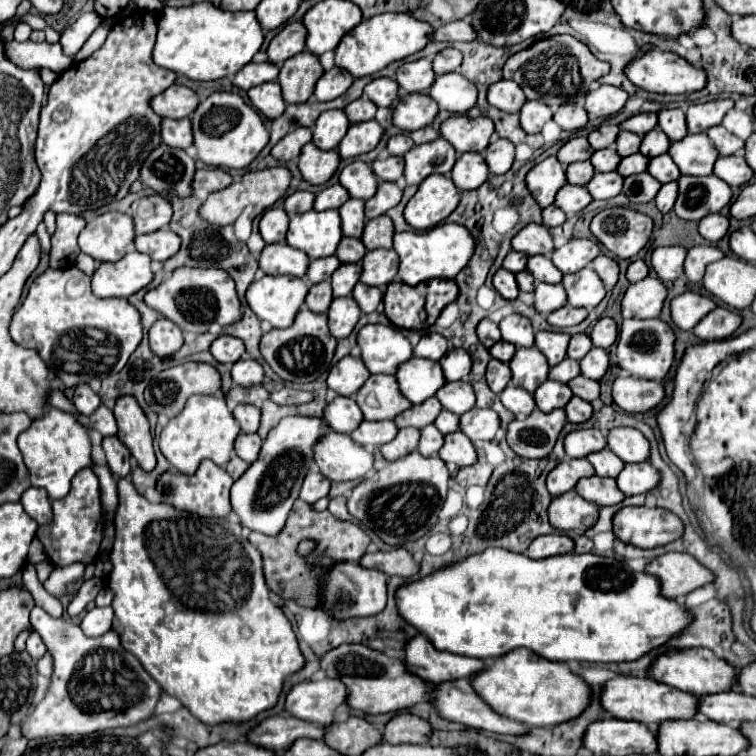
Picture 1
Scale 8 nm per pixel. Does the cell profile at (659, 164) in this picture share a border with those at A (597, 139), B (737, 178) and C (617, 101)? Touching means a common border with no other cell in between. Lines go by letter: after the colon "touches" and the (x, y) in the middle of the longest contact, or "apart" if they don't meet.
A: apart
B: apart
C: apart

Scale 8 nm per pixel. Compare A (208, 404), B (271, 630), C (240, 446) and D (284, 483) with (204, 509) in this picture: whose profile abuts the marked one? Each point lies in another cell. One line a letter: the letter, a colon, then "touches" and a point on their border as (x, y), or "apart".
A: touches (197, 467)
B: touches (192, 512)
C: apart
D: touches (230, 496)

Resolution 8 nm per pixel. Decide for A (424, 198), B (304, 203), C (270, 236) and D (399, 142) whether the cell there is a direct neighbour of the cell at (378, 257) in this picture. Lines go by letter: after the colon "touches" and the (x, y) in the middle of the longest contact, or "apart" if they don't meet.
A: apart
B: apart
C: apart
D: apart

